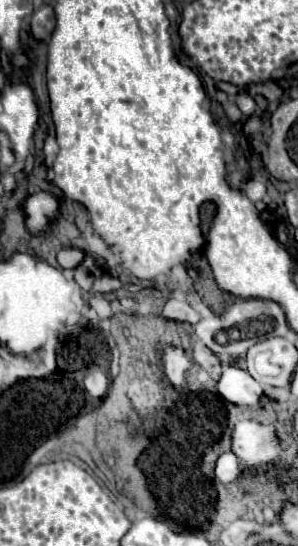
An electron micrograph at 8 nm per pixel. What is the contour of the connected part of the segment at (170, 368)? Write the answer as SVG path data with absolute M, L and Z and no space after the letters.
M167 347L163 351L163 373L173 387L181 389L185 385L185 371L191 367L191 359L181 347Z

